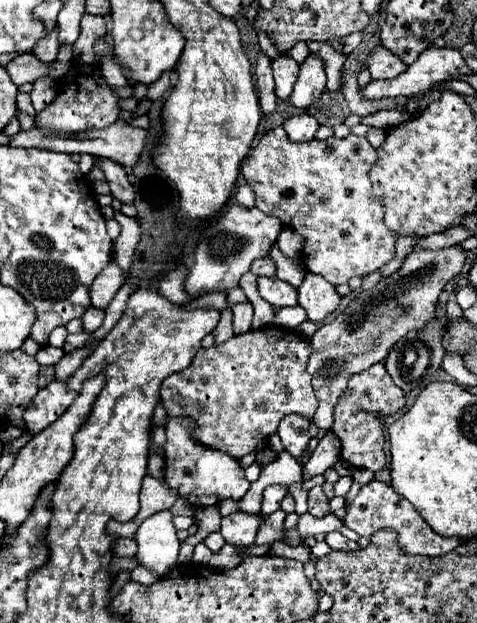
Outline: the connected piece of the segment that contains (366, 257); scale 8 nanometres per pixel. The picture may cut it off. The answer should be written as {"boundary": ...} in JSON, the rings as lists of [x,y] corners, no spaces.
{"boundary":[[[275,127],[269,129],[253,147],[251,155],[241,167],[241,175],[245,177],[247,185],[255,191],[257,209],[281,219],[285,227],[291,227],[303,235],[303,265],[309,271],[323,275],[331,285],[341,285],[355,275],[363,277],[367,273],[377,271],[395,255],[397,235],[389,231],[383,223],[383,205],[381,199],[373,195],[371,181],[367,175],[375,159],[375,149],[365,137],[349,135],[345,139],[329,137],[325,141],[311,139],[303,143],[293,143],[289,141],[283,127]]]}

